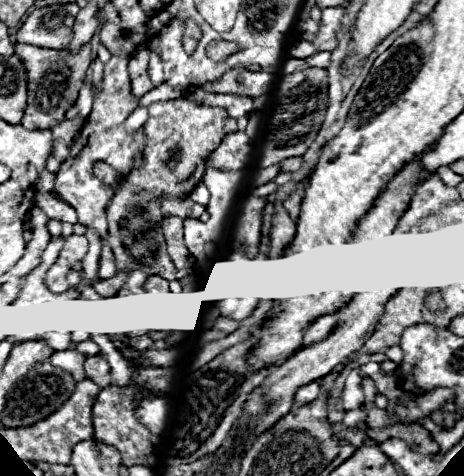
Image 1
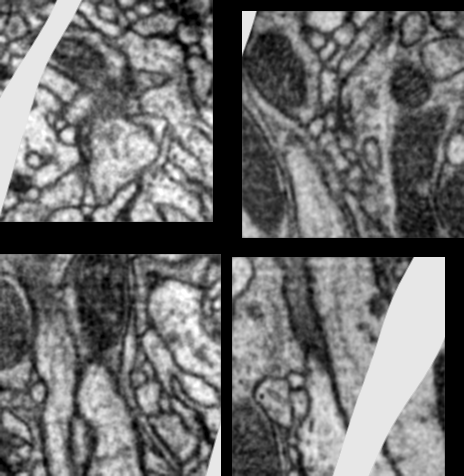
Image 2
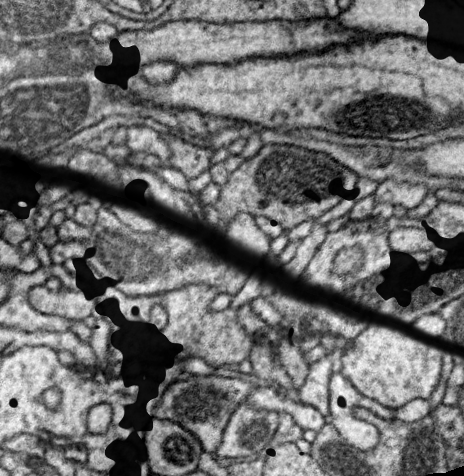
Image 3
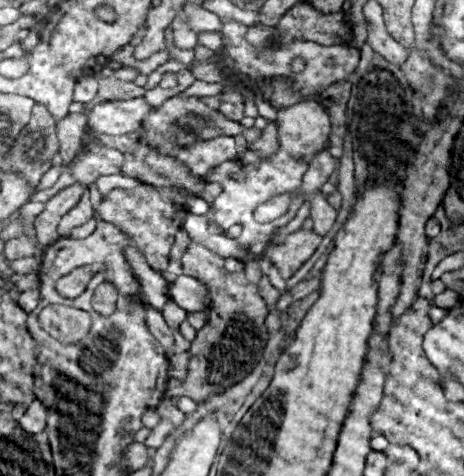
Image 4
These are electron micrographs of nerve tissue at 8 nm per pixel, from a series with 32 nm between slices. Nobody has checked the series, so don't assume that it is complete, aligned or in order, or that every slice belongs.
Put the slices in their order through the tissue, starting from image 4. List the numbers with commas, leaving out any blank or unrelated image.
4, 2, 1, 3

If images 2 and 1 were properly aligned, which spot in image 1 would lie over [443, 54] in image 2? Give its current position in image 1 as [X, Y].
[216, 8]

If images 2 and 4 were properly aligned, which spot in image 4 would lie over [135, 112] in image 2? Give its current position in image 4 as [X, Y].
[130, 176]

